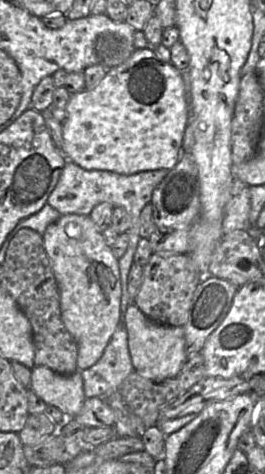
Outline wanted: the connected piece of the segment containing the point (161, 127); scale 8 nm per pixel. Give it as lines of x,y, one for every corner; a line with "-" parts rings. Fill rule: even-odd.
136,49
134,53
119,66
109,69
98,85
91,89
71,95
67,105
67,116
62,123
63,154
85,170
114,172
120,175
132,175
142,171
157,169
171,170
182,154
182,143
186,125
188,124
187,104
185,100
184,83
180,71
171,63
165,62
152,49

